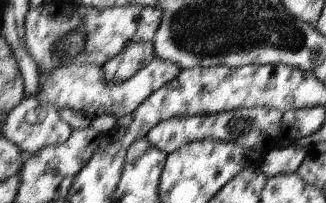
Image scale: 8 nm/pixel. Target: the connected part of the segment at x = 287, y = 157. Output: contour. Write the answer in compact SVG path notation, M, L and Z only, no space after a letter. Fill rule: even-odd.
M300 147L273 149L263 155L264 161L260 168L267 178L279 174L295 173L307 157L309 149Z

